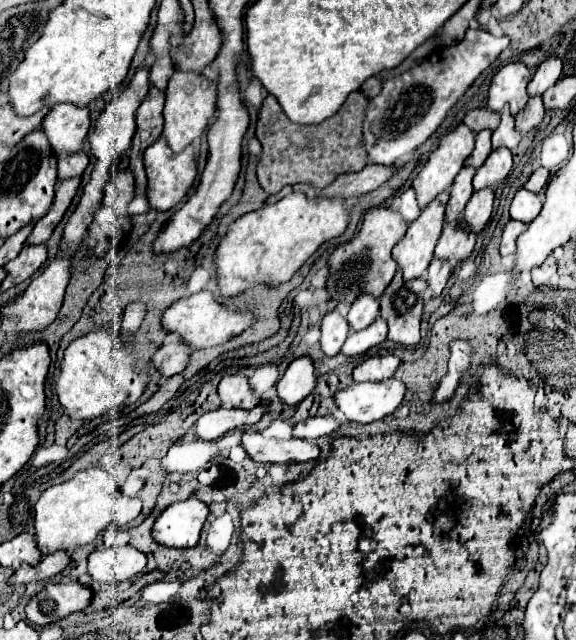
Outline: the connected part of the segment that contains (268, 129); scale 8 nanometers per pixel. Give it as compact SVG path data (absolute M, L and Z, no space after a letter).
M356 90L348 96L344 106L328 120L320 124L294 124L280 108L276 96L268 94L260 106L256 138L262 144L262 156L258 162L258 182L268 194L280 192L288 184L306 182L316 188L326 188L336 176L358 172L366 166L368 152L364 148L364 118L368 98Z

